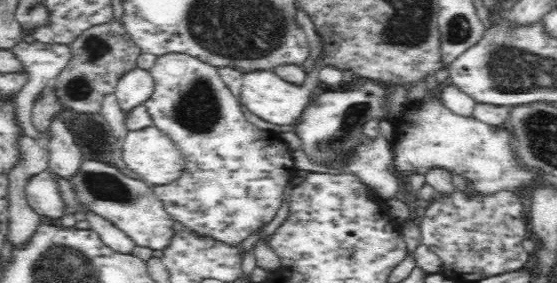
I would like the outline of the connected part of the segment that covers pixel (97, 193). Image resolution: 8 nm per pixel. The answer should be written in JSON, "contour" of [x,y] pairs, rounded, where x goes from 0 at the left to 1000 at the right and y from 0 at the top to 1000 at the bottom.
{"contour":[[[151,565],[135,618],[135,682],[156,735],[181,756],[221,813],[244,866],[273,883],[296,883],[307,862],[314,770],[300,749],[280,661],[253,633],[235,629],[208,590],[172,565]]]}

